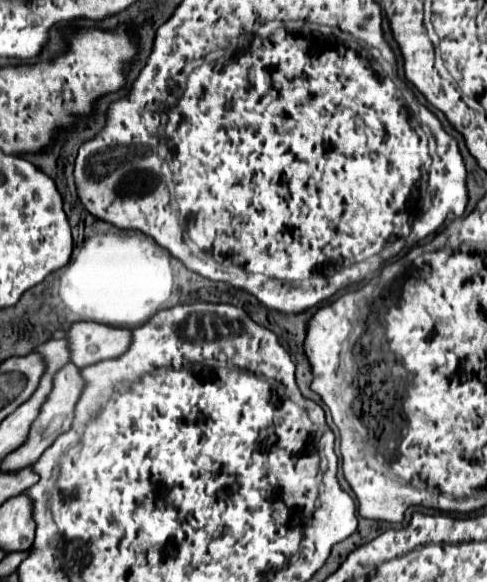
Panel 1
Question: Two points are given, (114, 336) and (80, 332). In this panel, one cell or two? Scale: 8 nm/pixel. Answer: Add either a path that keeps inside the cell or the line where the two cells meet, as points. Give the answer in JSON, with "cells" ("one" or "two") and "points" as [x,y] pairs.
{"cells":"one","points":[[81,330]]}

